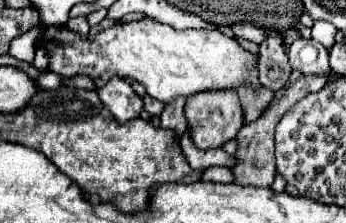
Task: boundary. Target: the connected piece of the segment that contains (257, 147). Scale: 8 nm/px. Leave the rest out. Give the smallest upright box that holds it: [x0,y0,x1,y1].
[232,76,326,186]

